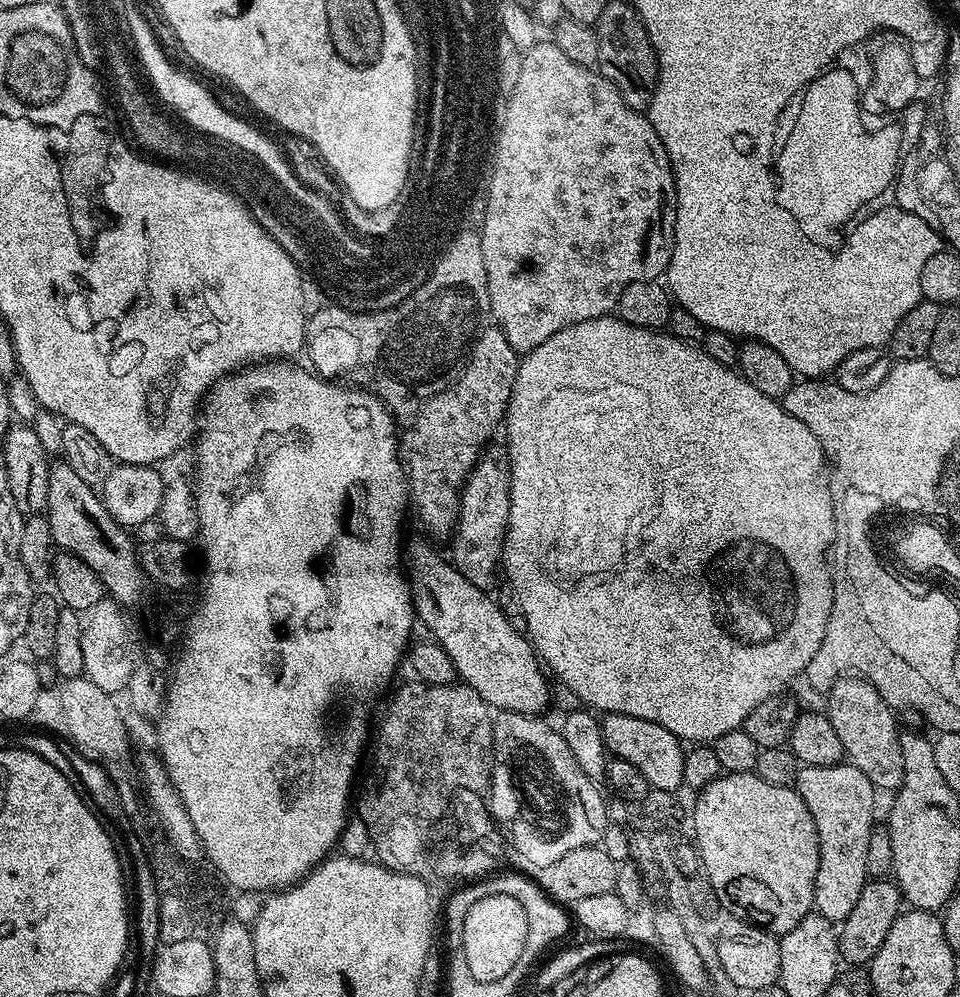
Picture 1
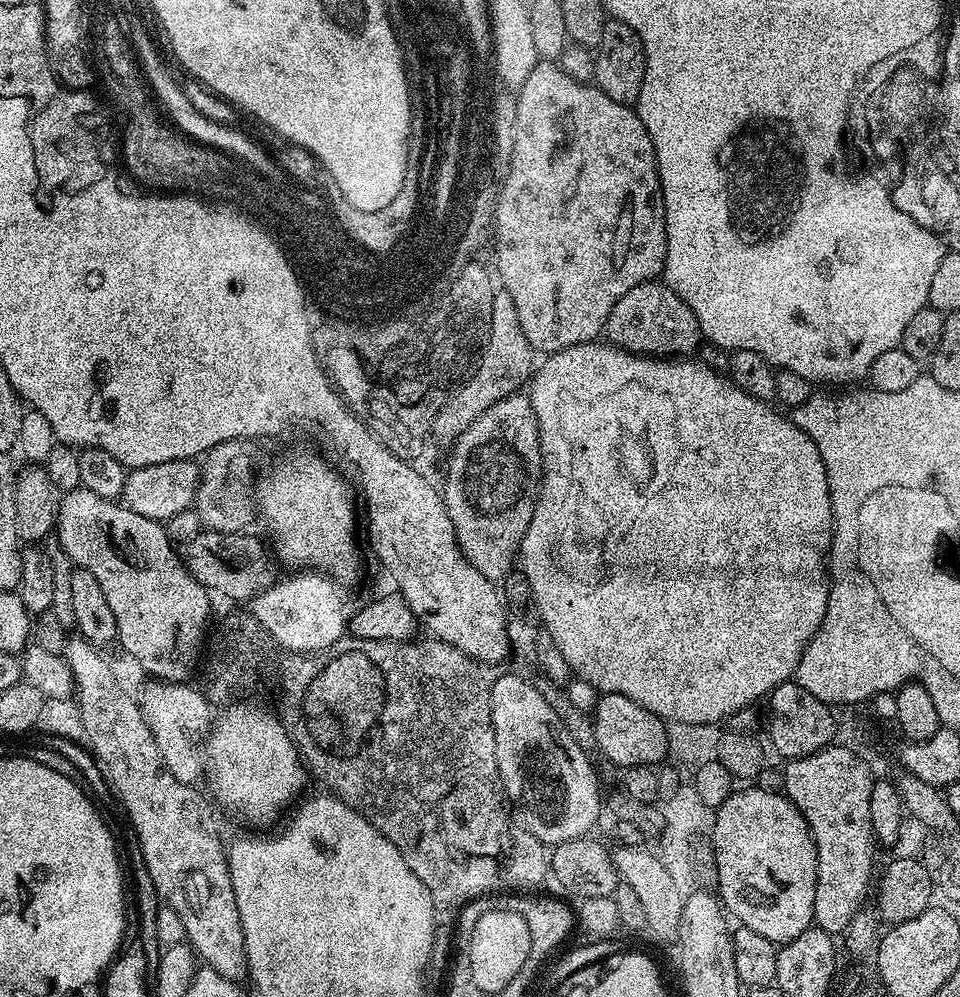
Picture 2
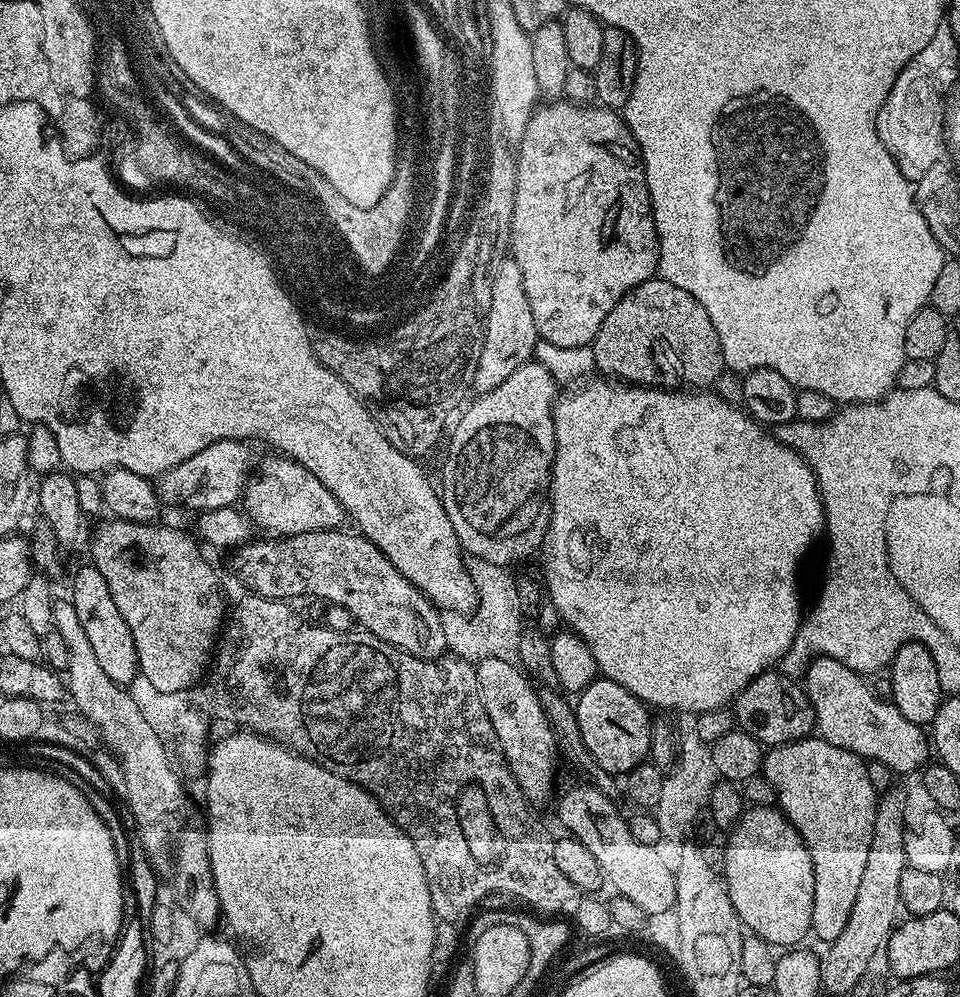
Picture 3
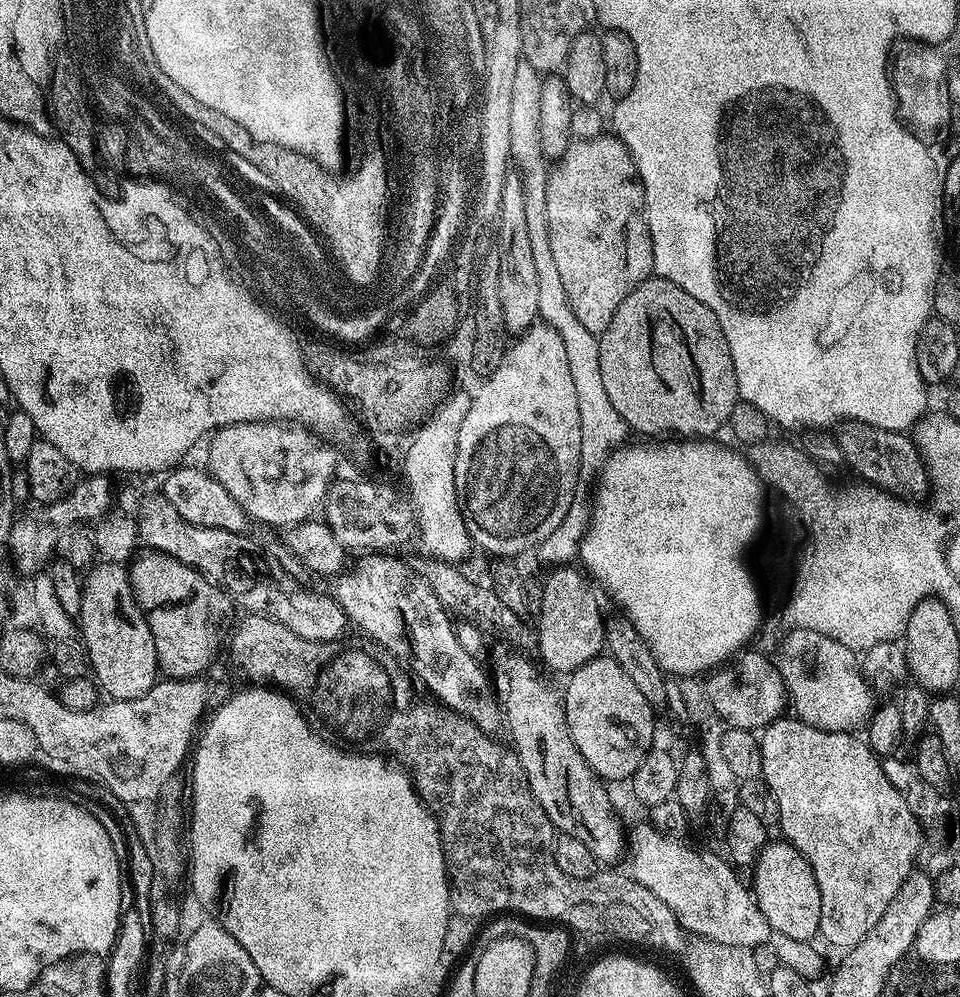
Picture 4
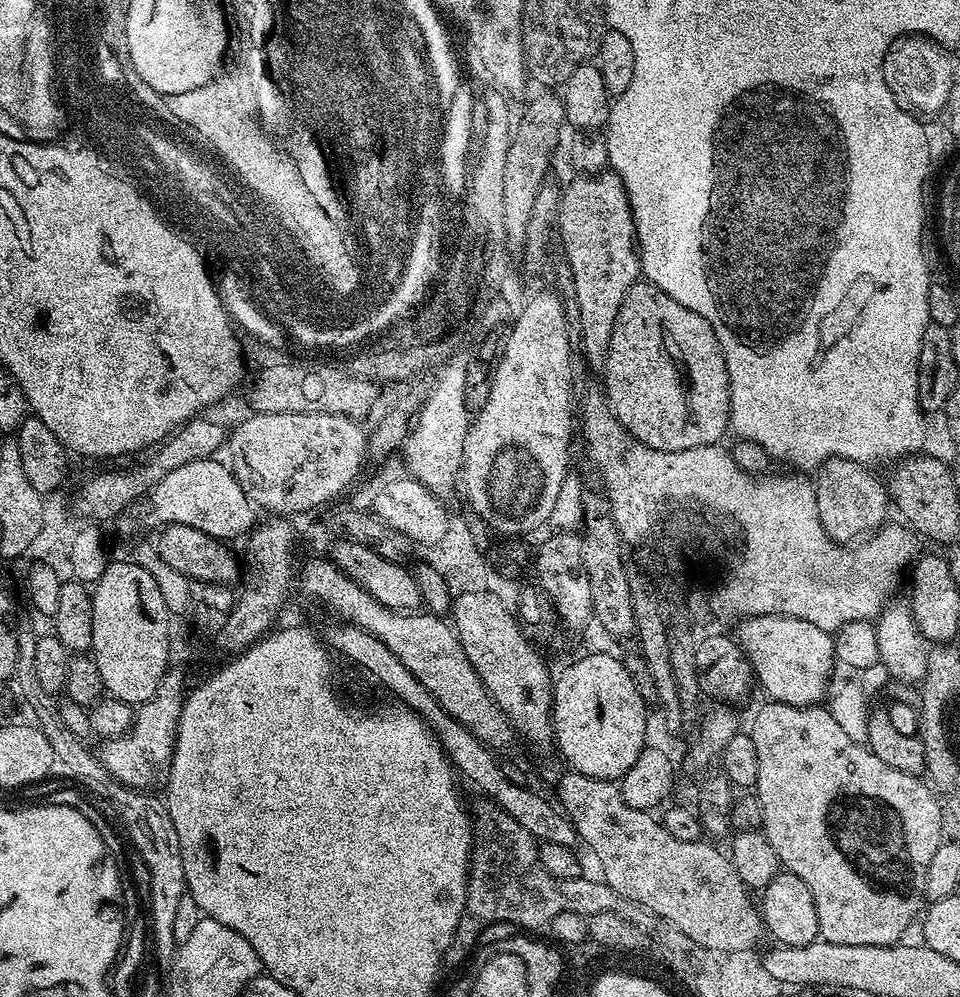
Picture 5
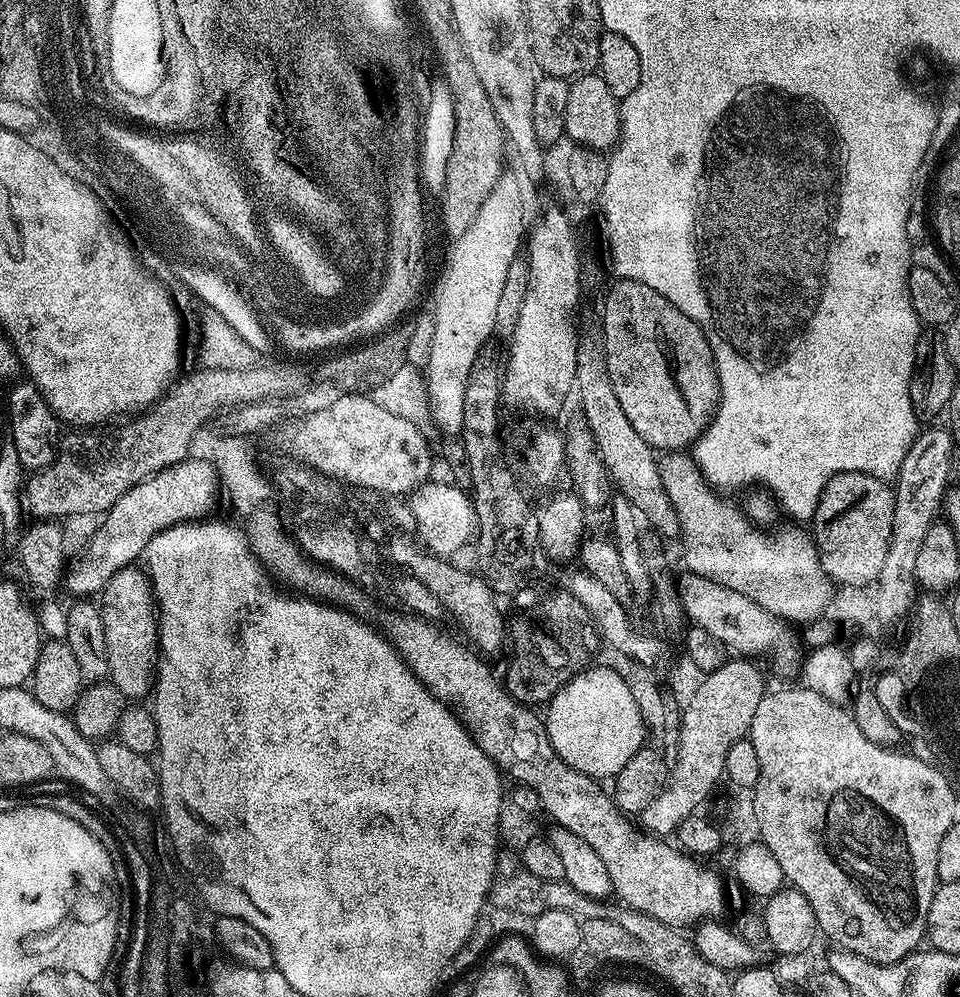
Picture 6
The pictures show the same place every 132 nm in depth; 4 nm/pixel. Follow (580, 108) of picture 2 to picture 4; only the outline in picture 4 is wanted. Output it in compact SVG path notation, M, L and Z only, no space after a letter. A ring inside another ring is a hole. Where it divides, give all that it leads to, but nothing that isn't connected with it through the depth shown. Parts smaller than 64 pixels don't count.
M601 134L589 140L576 140L551 165L546 186L546 222L549 223L551 253L569 306L587 330L597 334L604 332L626 294L654 272L654 246L648 220L644 217L644 187L634 158L619 136Z

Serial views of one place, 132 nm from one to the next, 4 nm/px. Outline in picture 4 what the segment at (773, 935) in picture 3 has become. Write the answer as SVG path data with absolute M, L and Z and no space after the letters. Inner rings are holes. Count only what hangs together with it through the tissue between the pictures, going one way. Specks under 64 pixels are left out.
M787 842L779 843L765 844L756 858L754 871L751 873L752 880L750 879L756 906L760 909L760 915L766 918L769 929L778 934L786 934L787 937L815 941L820 931L822 898L818 894L814 870L795 846Z

